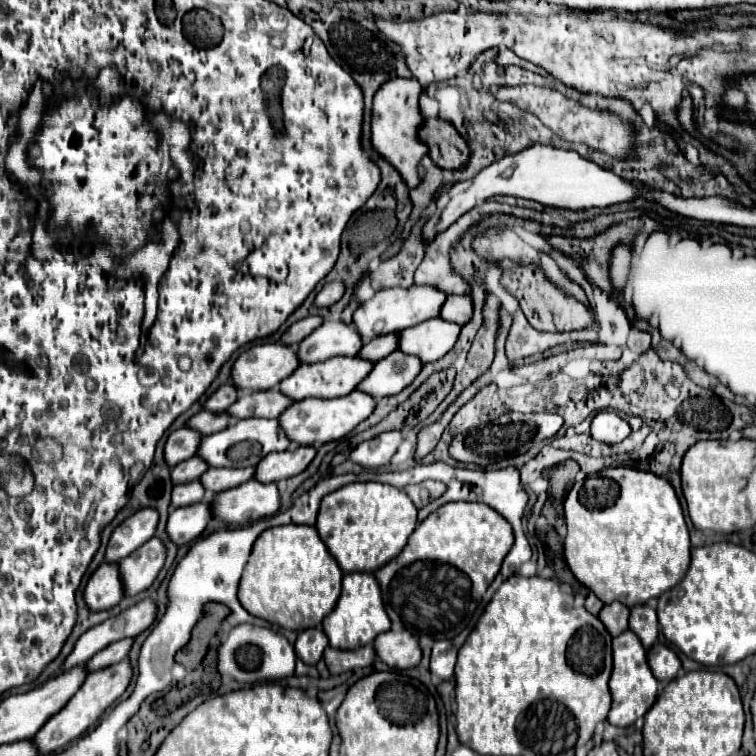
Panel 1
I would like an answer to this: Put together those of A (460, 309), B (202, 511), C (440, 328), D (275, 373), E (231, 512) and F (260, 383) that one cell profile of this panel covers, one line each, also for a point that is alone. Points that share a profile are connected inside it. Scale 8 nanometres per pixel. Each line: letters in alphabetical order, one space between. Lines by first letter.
A
B
C
D F
E

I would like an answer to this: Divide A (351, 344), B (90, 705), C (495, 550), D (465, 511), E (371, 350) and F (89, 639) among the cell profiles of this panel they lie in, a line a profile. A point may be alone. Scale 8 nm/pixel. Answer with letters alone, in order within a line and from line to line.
A
B
C D
E
F

